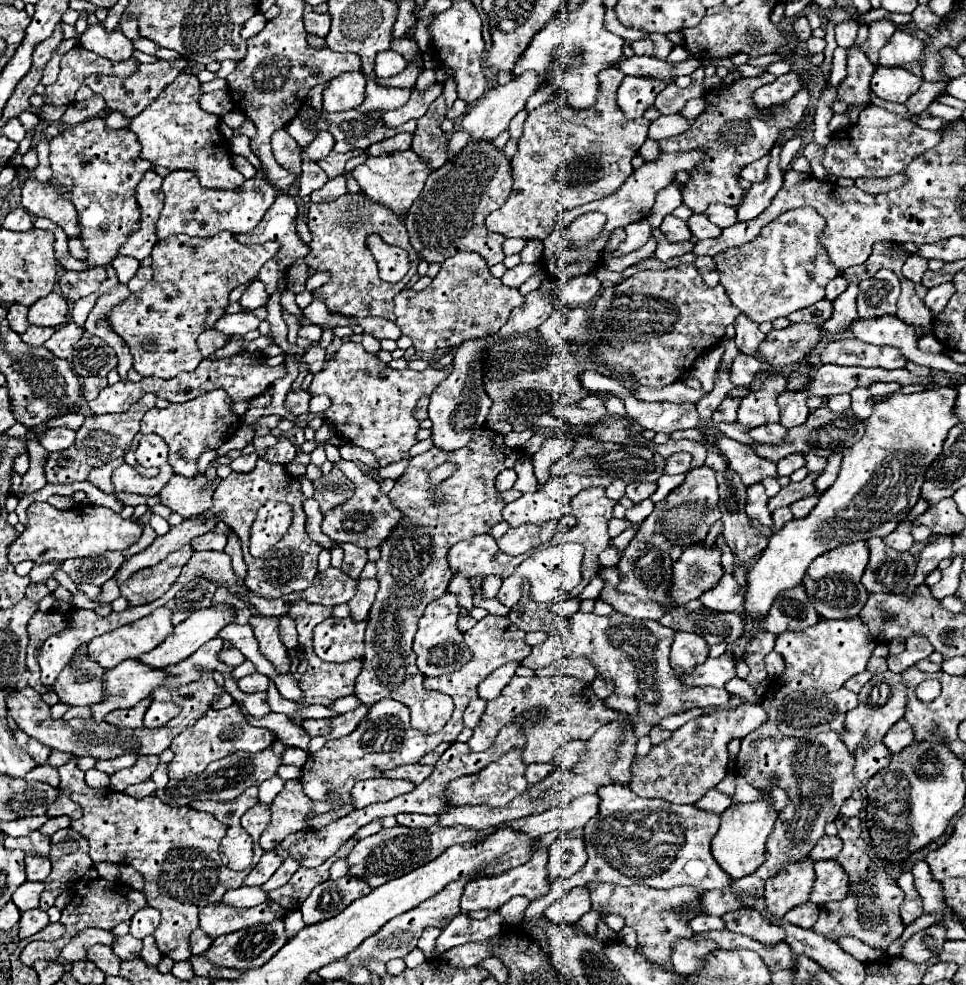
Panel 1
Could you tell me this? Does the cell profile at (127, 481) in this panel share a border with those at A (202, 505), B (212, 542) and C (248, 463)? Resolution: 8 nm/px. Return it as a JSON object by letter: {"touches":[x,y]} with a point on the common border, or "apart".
{"A":{"touches":[164,485]},"B":"apart","C":"apart"}

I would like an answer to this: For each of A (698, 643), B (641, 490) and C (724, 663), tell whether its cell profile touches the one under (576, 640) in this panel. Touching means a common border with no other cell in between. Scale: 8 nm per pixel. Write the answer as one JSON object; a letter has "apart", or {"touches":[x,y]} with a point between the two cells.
{"A":{"touches":[668,657]},"B":"apart","C":{"touches":[699,686]}}

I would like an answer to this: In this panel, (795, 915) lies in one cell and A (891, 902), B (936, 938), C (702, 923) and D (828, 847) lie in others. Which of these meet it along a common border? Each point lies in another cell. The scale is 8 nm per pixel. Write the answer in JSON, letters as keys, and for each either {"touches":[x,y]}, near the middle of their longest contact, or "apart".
{"A":{"touches":[817,917]},"B":"apart","C":"apart","D":"apart"}

